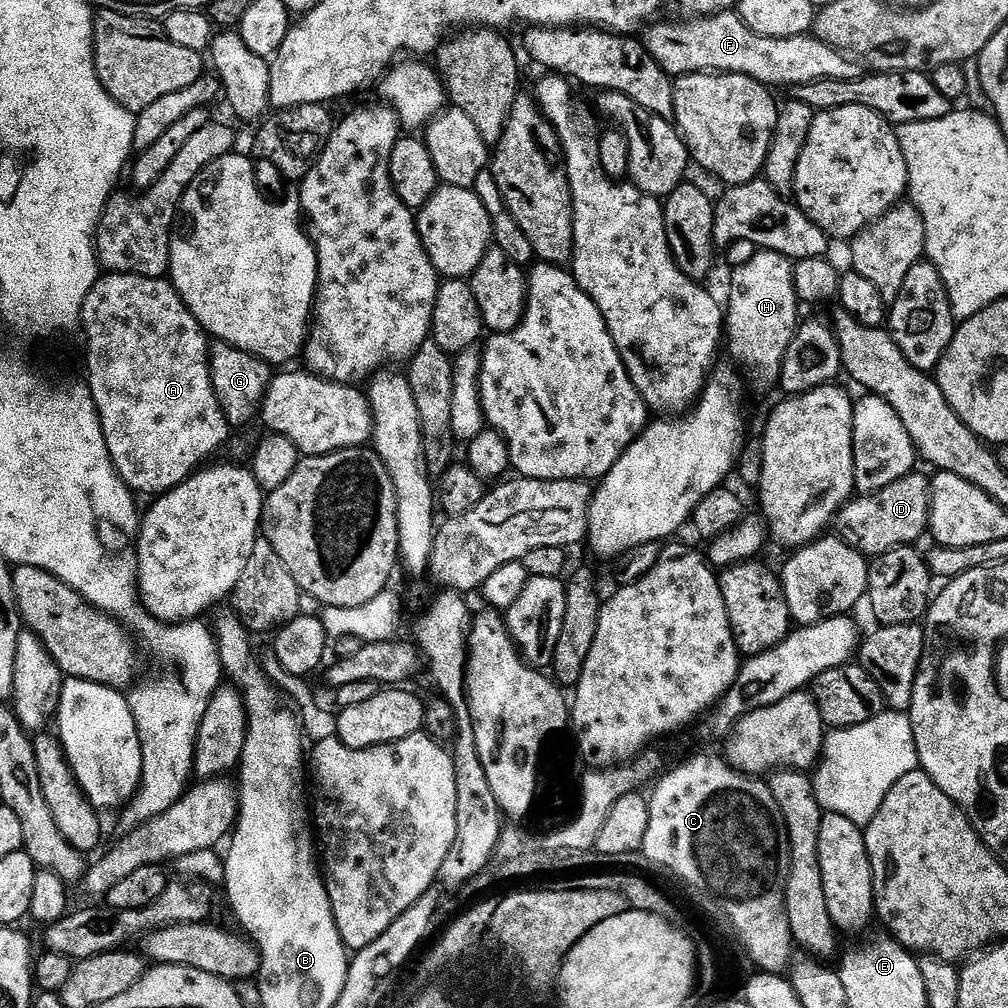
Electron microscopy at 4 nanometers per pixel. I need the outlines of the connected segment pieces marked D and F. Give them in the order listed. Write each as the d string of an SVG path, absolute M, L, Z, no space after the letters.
M913 474L886 486L881 492L860 494L848 501L838 513L838 535L851 548L875 558L895 548L915 545L929 531L928 519L932 493L926 475Z
M732 10L689 21L689 24L653 23L647 29L646 47L649 54L673 78L689 76L695 72L729 72L754 78L759 84L767 84L773 90L796 90L819 80L854 80L862 72L858 65L851 64L856 62L839 48L831 48L829 44L811 35L779 40L754 34L754 30L750 30L743 18Z

